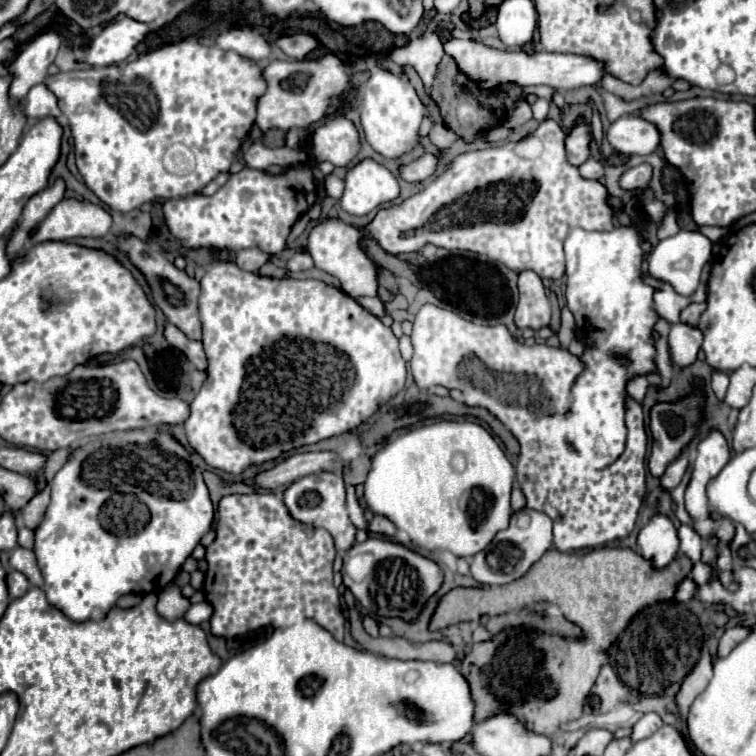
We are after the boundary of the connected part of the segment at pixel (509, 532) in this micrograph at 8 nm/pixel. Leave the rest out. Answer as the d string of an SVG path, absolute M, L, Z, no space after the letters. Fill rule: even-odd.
M522 509L512 515L510 527L496 533L492 543L470 559L470 575L484 585L504 585L520 579L552 547L552 519L534 509Z

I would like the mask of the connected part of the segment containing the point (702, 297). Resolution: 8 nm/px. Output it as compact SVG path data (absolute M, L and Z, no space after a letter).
M644 277L644 281L656 287L656 293L654 293L654 307L656 307L656 311L660 313L660 317L664 317L664 319L668 319L670 323L678 323L678 321L680 321L680 313L682 313L682 309L684 309L684 307L688 307L688 305L690 305L690 303L692 302L697 302L697 303L704 302L707 298L707 284L706 283L701 283L701 284L705 284L705 287L704 286L699 287L693 295L691 295L690 297L685 297L684 295L680 295L680 293L676 293L676 291L674 291L674 289L672 289L672 287L668 285L668 283L660 283L660 281L654 281L652 277Z

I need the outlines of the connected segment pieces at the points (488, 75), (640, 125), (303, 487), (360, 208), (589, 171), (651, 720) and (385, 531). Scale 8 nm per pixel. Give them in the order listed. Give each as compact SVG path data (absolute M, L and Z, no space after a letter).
M448 39L444 43L444 51L448 55L452 55L460 67L462 73L466 73L468 79L476 81L478 87L482 89L496 89L504 83L516 83L522 87L528 85L550 85L554 89L576 89L582 85L596 85L602 81L602 77L606 75L604 69L604 61L596 61L588 55L574 55L574 53L524 53L524 51L516 51L516 53L508 53L508 51L496 51L490 49L482 43L474 43L468 39Z
M624 115L610 123L606 139L618 153L624 155L648 155L660 145L658 129L634 115Z
M324 471L320 475L316 473L316 475L308 475L308 477L294 481L288 487L288 491L284 493L284 503L290 509L290 515L294 519L298 519L300 523L306 523L306 525L312 525L312 527L324 527L334 537L338 551L348 551L354 545L356 527L348 519L346 487L344 487L344 493L342 493L342 475L340 473Z
M364 159L352 167L344 183L346 189L340 199L340 207L356 217L368 215L370 211L394 201L400 195L398 179L372 159Z
M588 159L584 165L578 167L578 171L580 171L580 175L582 175L584 179L594 179L594 181L598 181L598 179L604 177L604 167L602 167L602 163L598 163L598 161L594 161L594 159Z
M646 713L636 725L634 725L634 733L632 739L640 741L644 737L652 737L652 733L656 733L656 729L660 729L660 725L664 725L662 717L658 713Z
M374 515L374 519L368 523L368 531L378 533L378 535L386 535L386 537L392 537L392 535L396 533L396 527L394 527L394 523L388 521L386 517Z

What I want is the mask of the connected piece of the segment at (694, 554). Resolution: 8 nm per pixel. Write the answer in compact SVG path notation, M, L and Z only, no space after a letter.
M682 525L678 529L678 539L680 539L680 551L684 555L688 555L694 563L700 561L702 557L702 537L694 531L694 527L688 527L688 525Z

